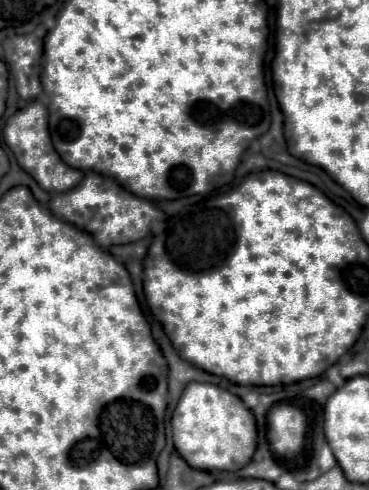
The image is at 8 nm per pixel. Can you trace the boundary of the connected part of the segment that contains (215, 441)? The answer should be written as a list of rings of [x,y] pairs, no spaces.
[[[190,382],[172,414],[172,438],[178,454],[198,470],[240,470],[256,450],[256,422],[242,400],[214,384]]]

